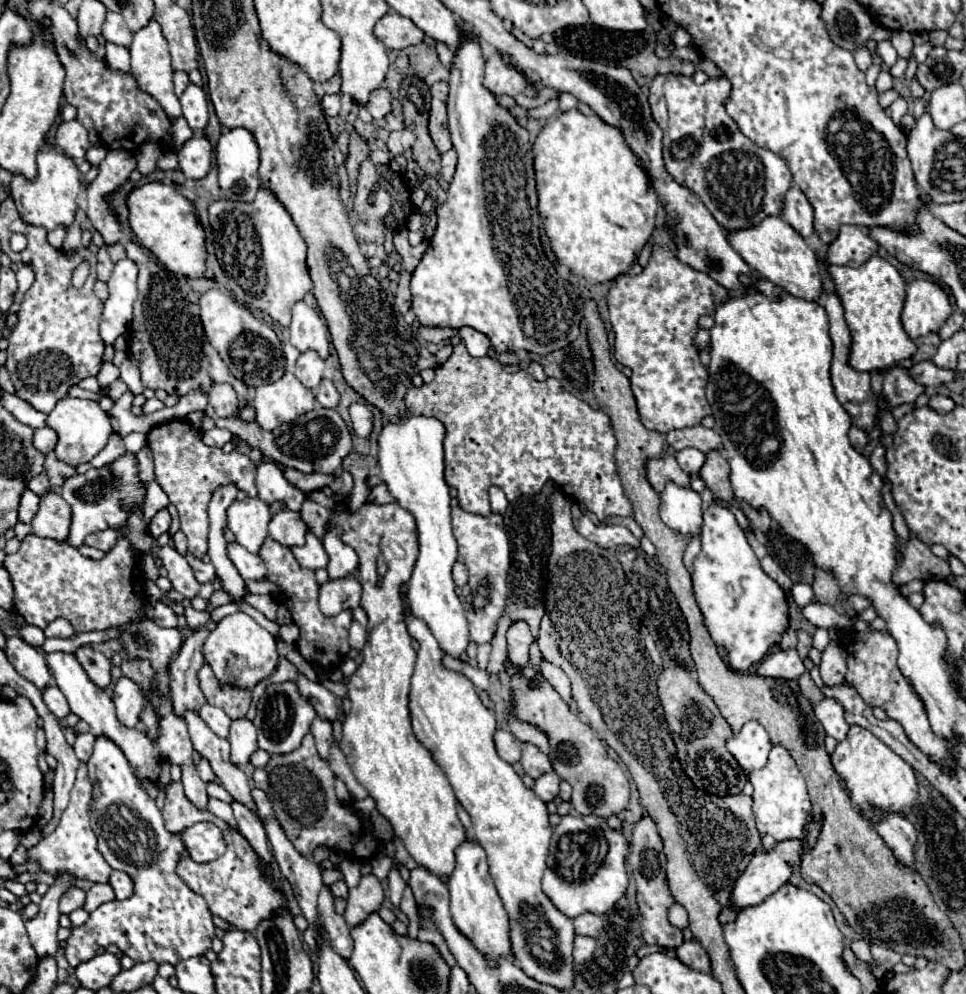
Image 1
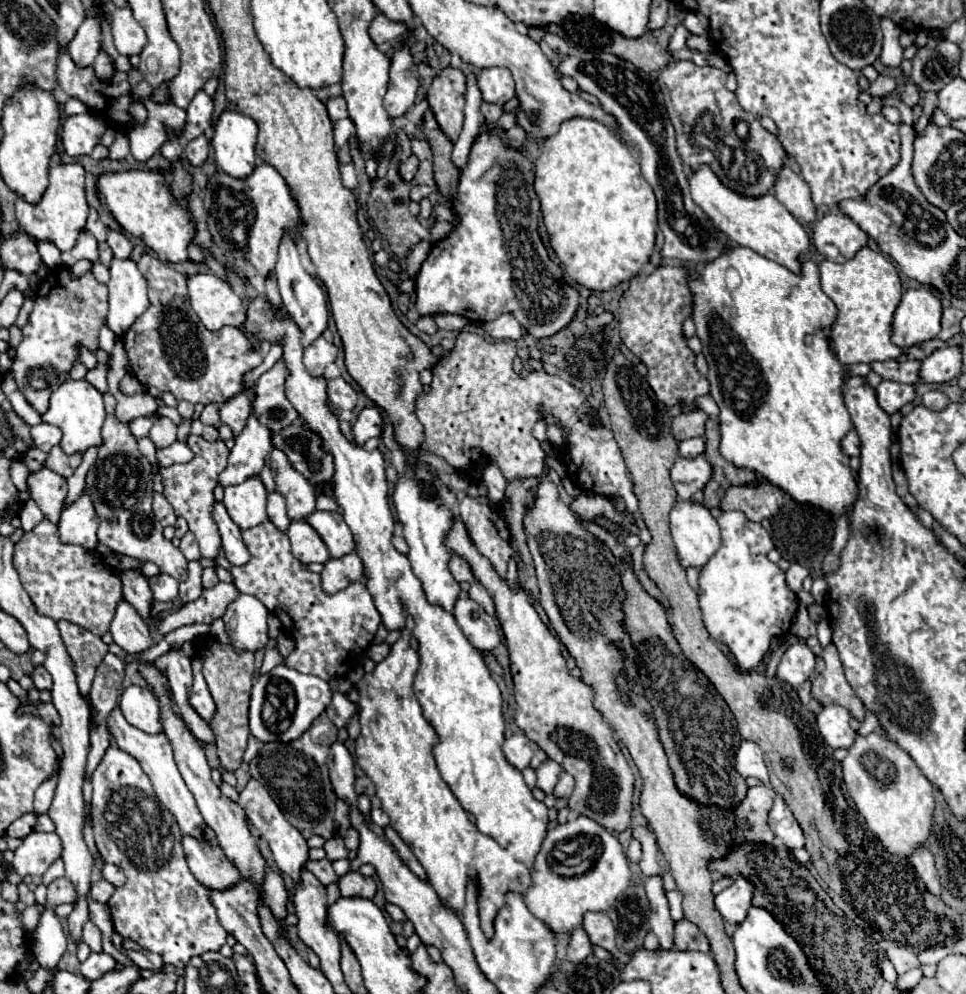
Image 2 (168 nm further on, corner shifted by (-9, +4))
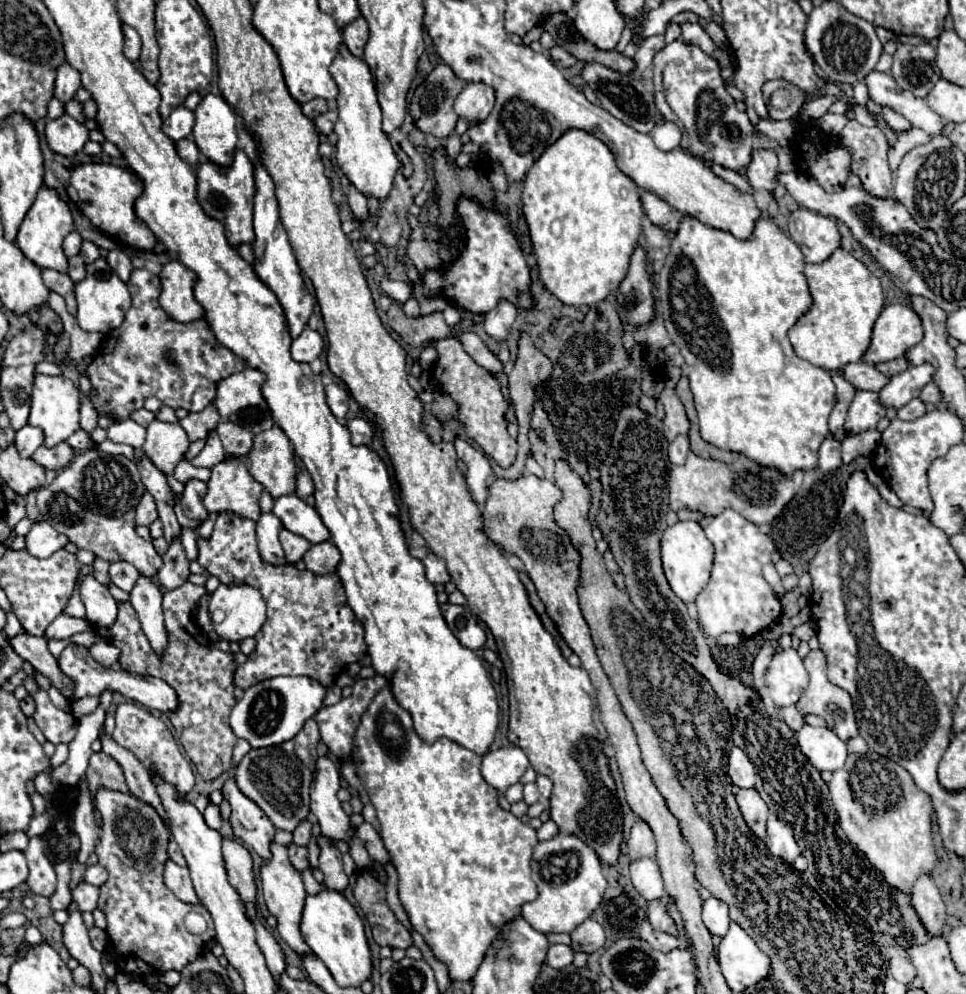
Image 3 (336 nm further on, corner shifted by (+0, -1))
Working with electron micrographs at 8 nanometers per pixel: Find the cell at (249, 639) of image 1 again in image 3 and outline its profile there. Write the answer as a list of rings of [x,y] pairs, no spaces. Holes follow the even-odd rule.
[[[221,584],[211,600],[209,614],[215,610],[225,610],[225,620],[213,624],[215,632],[229,642],[241,642],[255,636],[265,622],[265,600],[251,586],[225,586]]]

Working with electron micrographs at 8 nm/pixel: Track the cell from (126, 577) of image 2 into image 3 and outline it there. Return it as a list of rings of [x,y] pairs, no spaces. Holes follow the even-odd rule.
[[[97,558],[97,560],[93,562],[93,568],[95,568],[95,572],[93,572],[93,576],[95,576],[95,580],[107,586],[107,584],[109,584],[109,564],[107,564],[105,560],[101,560],[101,558]]]

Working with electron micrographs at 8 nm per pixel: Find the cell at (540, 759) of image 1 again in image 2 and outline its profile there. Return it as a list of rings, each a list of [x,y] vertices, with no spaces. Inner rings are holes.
[[[546,759],[546,761],[540,765],[540,769],[536,771],[536,775],[538,775],[536,787],[540,787],[544,793],[552,793],[554,785],[558,783],[560,773],[562,773],[562,767],[560,767],[558,763],[554,763],[554,761]]]

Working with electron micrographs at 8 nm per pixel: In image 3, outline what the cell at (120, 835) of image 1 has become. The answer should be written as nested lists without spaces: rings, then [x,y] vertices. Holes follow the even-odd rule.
[[[97,790],[95,810],[101,814],[99,844],[95,854],[99,864],[107,868],[109,880],[99,888],[99,910],[107,916],[107,934],[111,940],[109,952],[115,954],[117,966],[141,978],[147,972],[181,972],[191,964],[207,946],[213,934],[213,920],[203,906],[191,906],[181,900],[165,886],[161,874],[167,862],[169,830],[163,818],[133,794],[117,794],[117,790]],[[199,912],[207,920],[207,934],[195,936],[185,928],[185,916]]]

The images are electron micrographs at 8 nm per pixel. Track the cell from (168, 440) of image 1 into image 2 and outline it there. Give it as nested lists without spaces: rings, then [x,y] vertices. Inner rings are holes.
[[[190,435],[190,447],[195,454],[194,459],[186,465],[170,465],[162,469],[162,485],[164,485],[164,497],[170,501],[174,507],[174,513],[178,517],[184,517],[190,531],[196,535],[196,541],[200,545],[200,553],[206,559],[214,559],[220,549],[220,537],[218,537],[218,527],[214,525],[214,519],[210,517],[210,505],[214,501],[214,487],[218,473],[226,465],[228,457],[228,447],[224,443],[208,443],[202,437]]]

